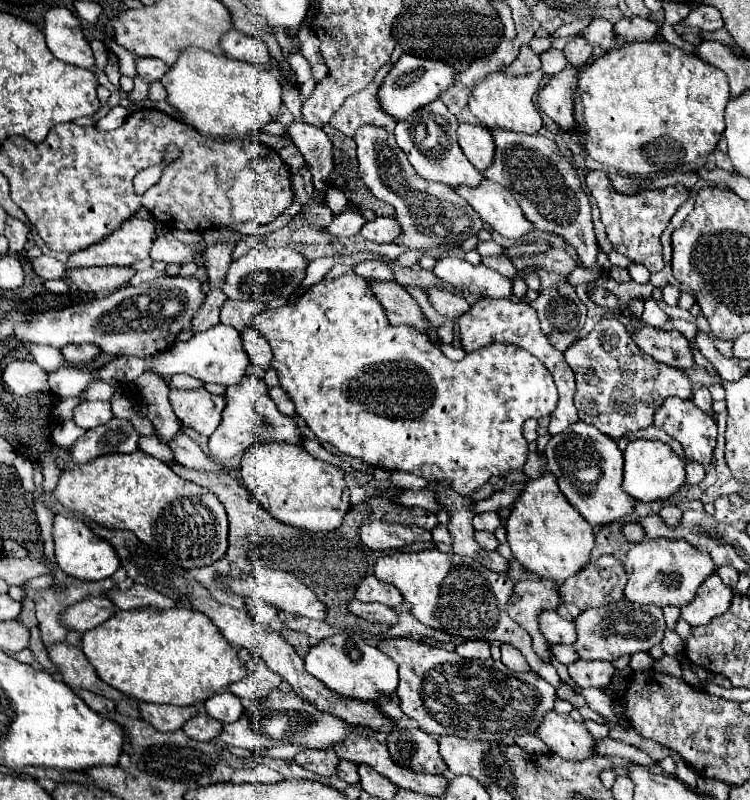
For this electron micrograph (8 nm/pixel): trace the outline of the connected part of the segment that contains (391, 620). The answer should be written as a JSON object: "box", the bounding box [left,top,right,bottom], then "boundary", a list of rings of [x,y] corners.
{"box":[348,599,398,625],"boundary":[[[352,599],[348,603],[348,609],[350,613],[366,619],[366,621],[376,621],[376,623],[388,623],[388,625],[396,625],[398,623],[398,617],[396,613],[386,607],[386,605],[380,605],[380,603],[360,603],[356,599]]]}

